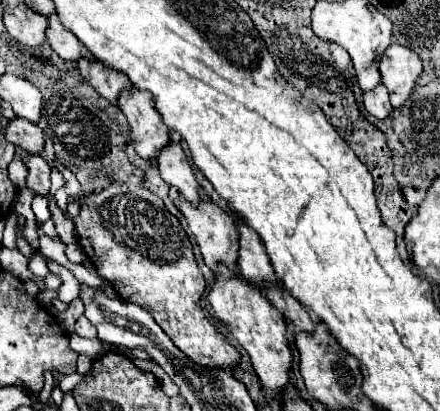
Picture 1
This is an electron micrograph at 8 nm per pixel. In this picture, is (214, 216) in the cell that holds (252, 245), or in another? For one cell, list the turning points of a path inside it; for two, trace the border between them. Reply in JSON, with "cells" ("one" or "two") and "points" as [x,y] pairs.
{"cells":"two","points":[[237,228],[239,234],[239,250],[237,261],[238,271]]}

